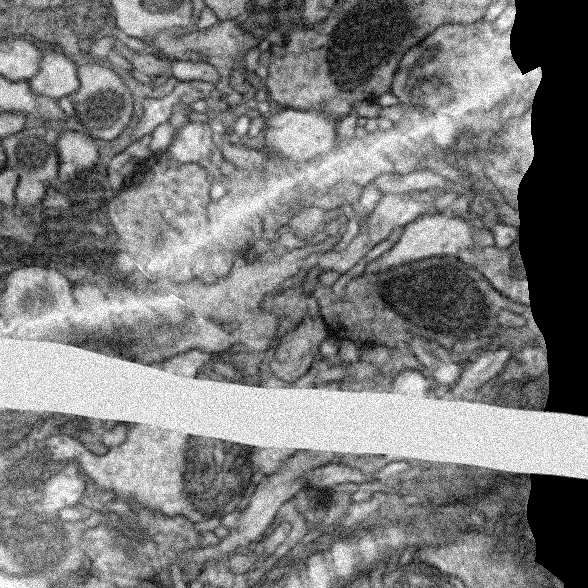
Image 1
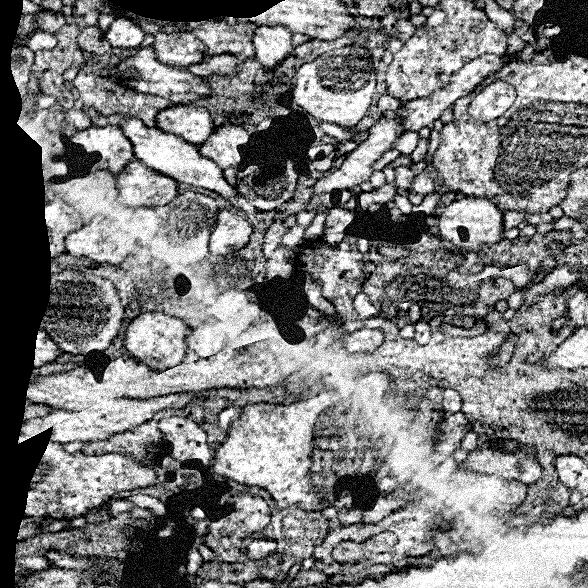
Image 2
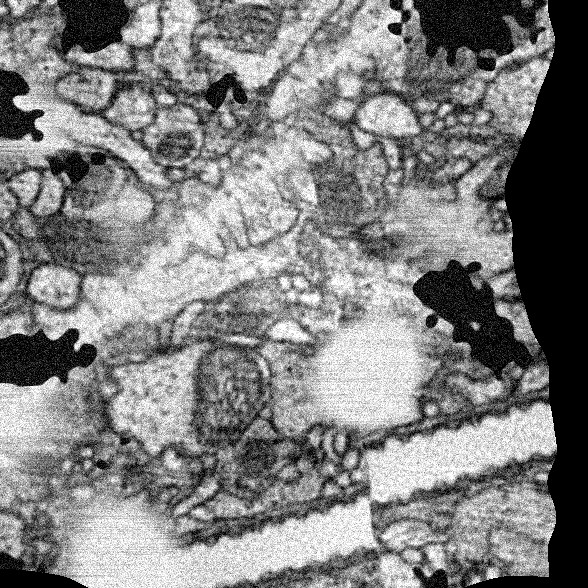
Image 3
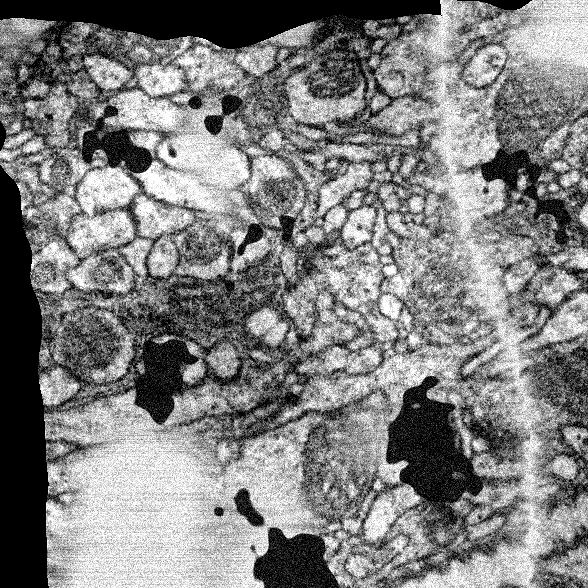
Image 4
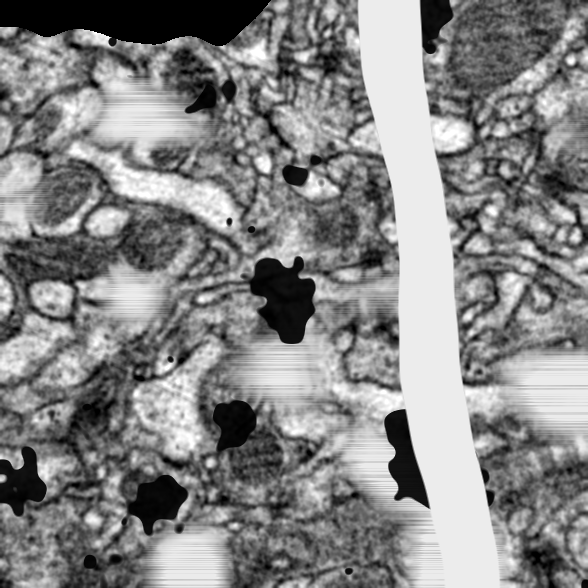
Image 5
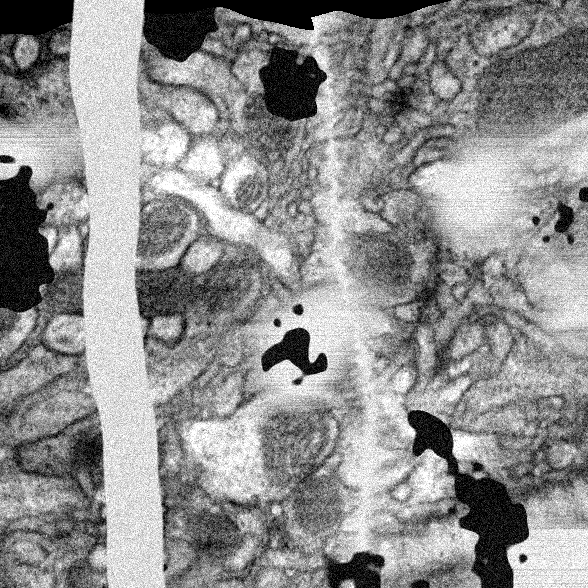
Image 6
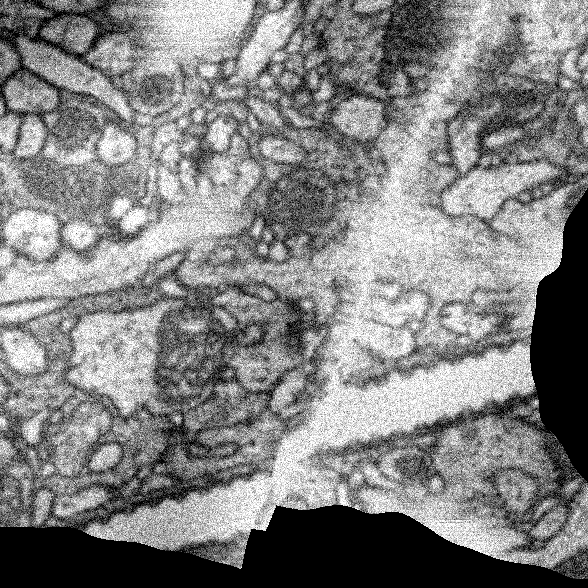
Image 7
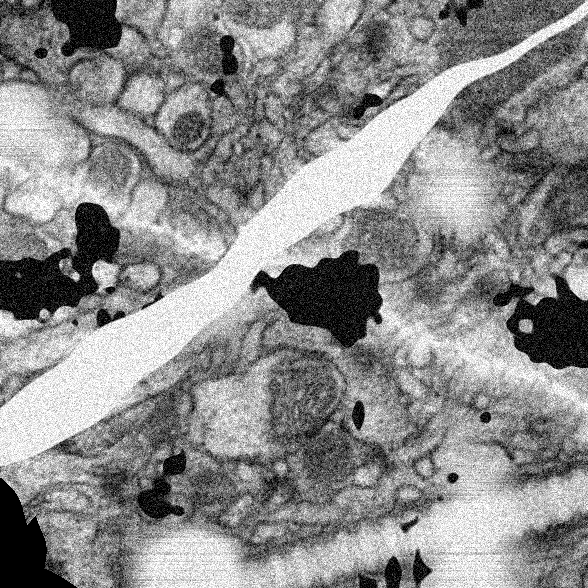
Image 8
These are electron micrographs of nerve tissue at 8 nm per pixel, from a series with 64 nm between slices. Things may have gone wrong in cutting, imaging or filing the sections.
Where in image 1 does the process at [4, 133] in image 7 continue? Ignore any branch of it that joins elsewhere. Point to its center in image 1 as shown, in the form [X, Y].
[4, 186]

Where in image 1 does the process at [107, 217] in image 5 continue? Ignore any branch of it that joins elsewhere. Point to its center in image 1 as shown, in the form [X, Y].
[76, 151]

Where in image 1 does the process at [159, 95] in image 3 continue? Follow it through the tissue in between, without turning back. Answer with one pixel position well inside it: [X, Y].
[100, 49]

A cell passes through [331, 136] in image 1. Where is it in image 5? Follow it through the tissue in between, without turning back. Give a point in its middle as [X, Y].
[443, 134]

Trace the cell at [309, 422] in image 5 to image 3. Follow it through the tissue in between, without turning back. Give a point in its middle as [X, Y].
[303, 398]

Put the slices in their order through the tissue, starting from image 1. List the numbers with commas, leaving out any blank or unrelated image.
1, 4, 2, 7, 3, 8, 6, 5

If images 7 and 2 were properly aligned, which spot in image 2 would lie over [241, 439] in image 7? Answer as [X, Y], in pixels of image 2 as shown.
[396, 534]

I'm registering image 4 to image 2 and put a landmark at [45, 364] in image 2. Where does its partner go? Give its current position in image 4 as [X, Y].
[67, 402]

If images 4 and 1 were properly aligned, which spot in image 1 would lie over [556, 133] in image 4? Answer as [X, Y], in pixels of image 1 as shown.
[386, 69]

